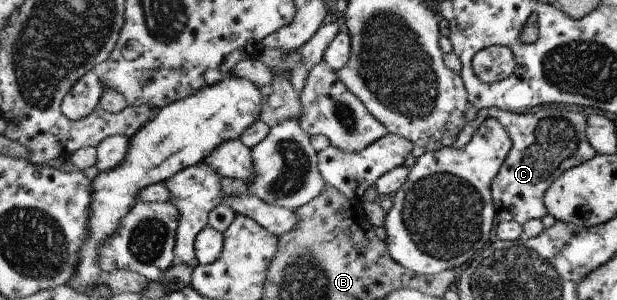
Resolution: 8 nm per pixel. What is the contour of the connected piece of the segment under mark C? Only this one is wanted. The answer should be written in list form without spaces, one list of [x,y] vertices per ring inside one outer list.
[[[499,108],[481,109],[477,114],[477,118],[466,124],[463,132],[459,134],[458,140],[453,147],[462,148],[466,146],[473,139],[475,131],[479,130],[484,124],[485,120],[497,120],[501,127],[507,132],[509,136],[511,147],[507,159],[503,162],[502,169],[498,173],[497,179],[494,181],[494,202],[495,207],[499,210],[498,218],[500,221],[514,221],[523,225],[530,222],[532,219],[543,219],[549,214],[548,209],[544,204],[545,192],[551,187],[557,178],[561,177],[567,170],[572,167],[580,166],[586,163],[587,160],[594,158],[597,152],[593,146],[587,141],[585,116],[580,112],[573,112],[573,110],[565,110],[565,108],[538,108],[531,110],[529,113],[513,113]]]

